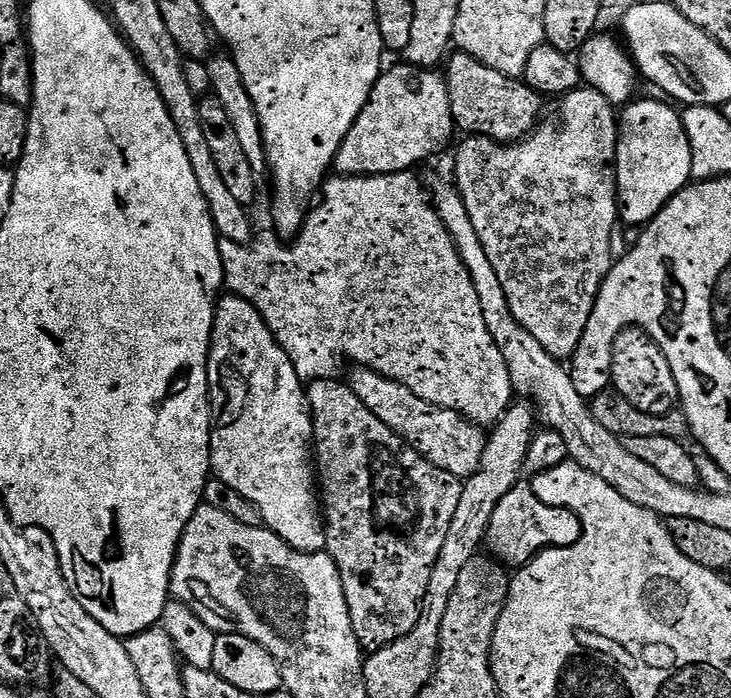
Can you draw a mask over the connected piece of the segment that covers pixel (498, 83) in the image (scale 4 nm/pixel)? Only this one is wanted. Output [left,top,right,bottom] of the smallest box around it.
[446,50,546,144]

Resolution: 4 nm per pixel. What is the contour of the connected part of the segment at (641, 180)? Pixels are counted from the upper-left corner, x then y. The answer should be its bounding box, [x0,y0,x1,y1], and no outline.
[616,98,692,226]

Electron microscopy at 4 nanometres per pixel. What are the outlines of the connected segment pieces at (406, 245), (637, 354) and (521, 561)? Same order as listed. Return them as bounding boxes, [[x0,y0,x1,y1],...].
[[220,171,514,426],[611,328,680,416],[485,483,584,569]]

